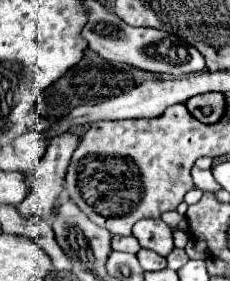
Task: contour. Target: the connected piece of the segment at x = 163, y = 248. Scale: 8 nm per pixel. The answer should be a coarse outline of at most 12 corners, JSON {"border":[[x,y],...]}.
{"border":[[142,219],[132,235],[144,249],[166,257],[172,229],[162,219]]}

